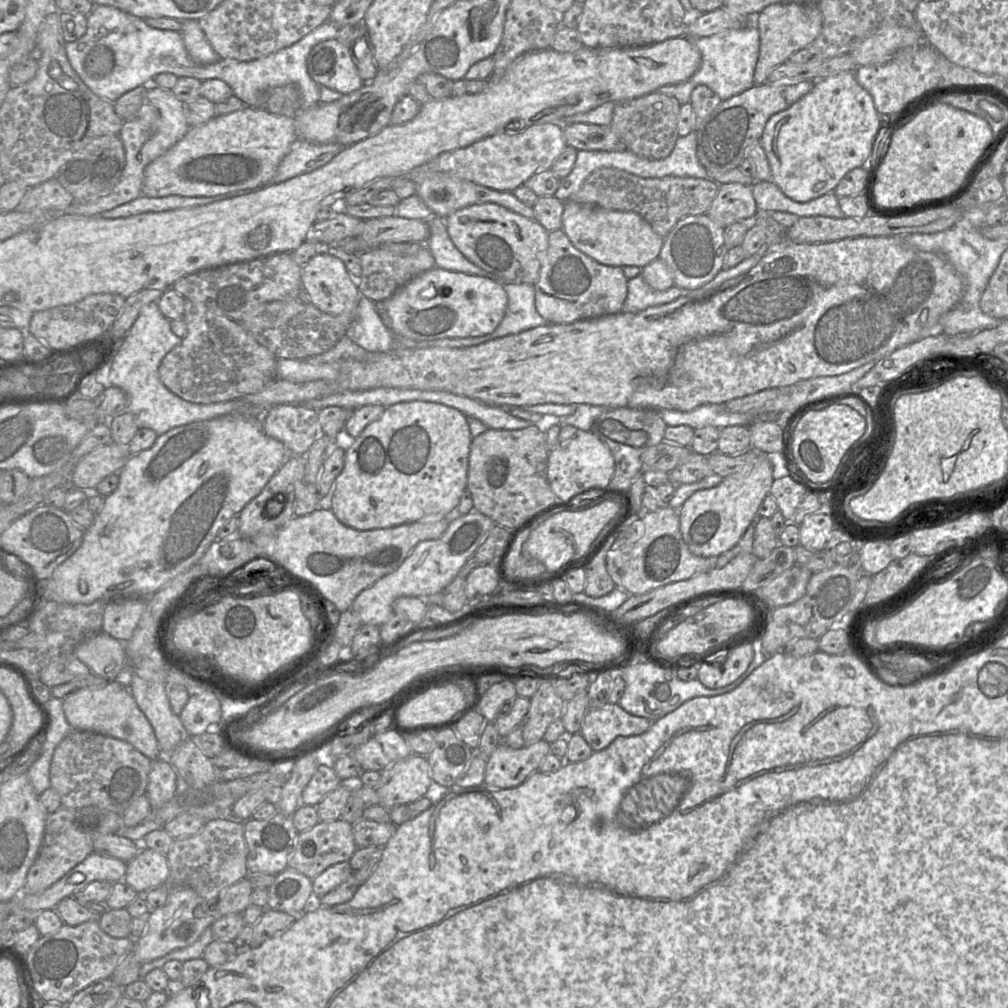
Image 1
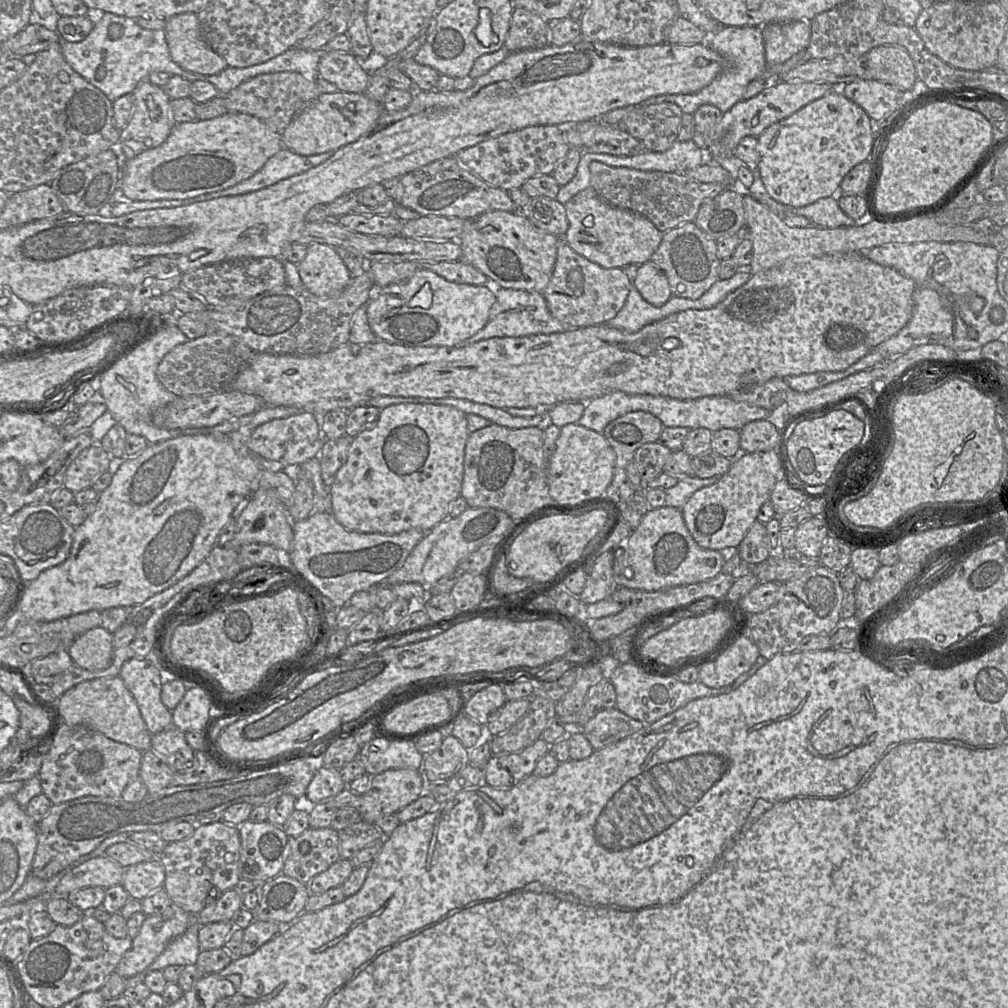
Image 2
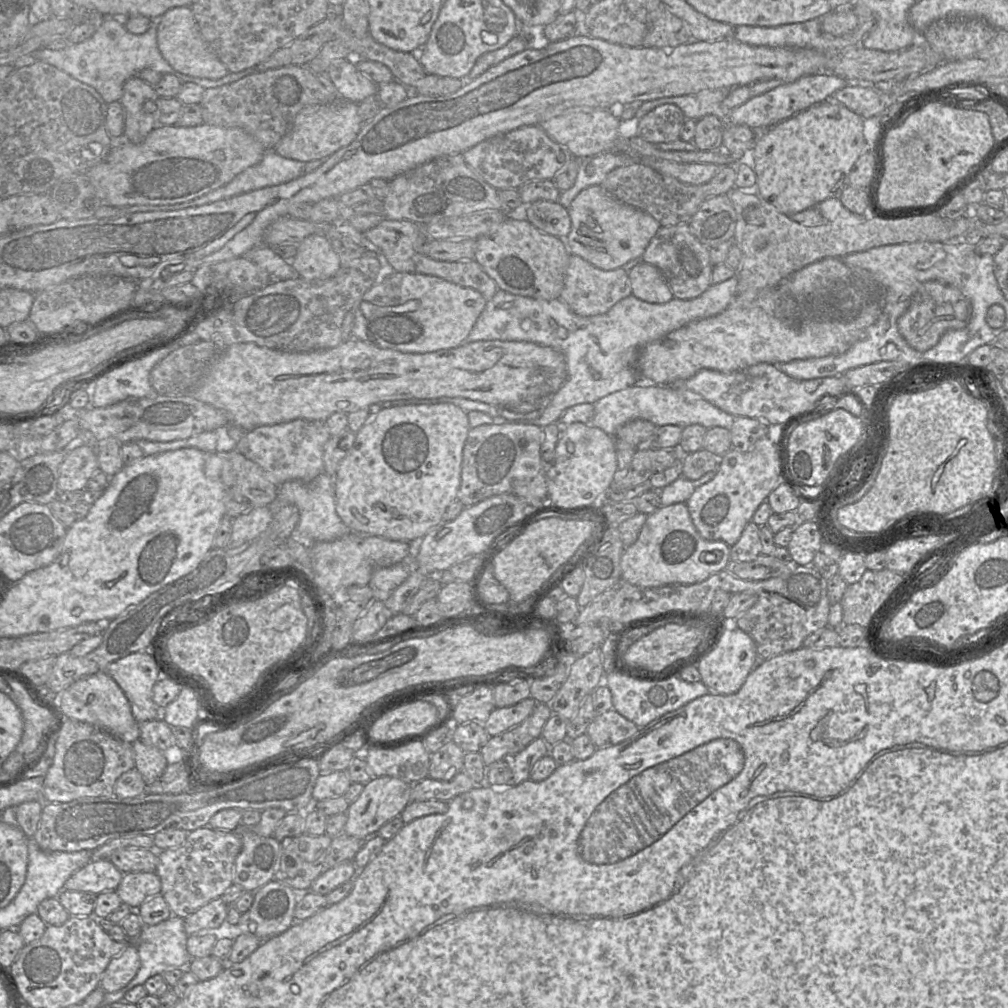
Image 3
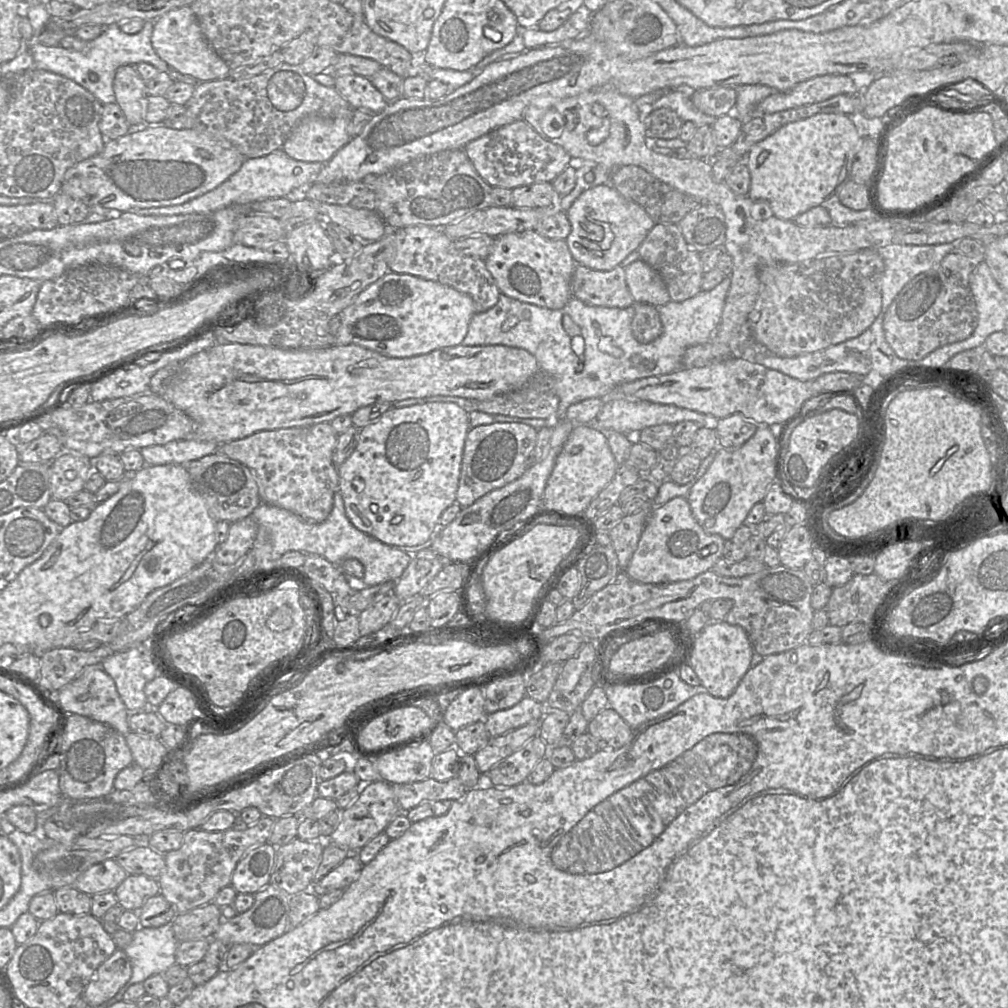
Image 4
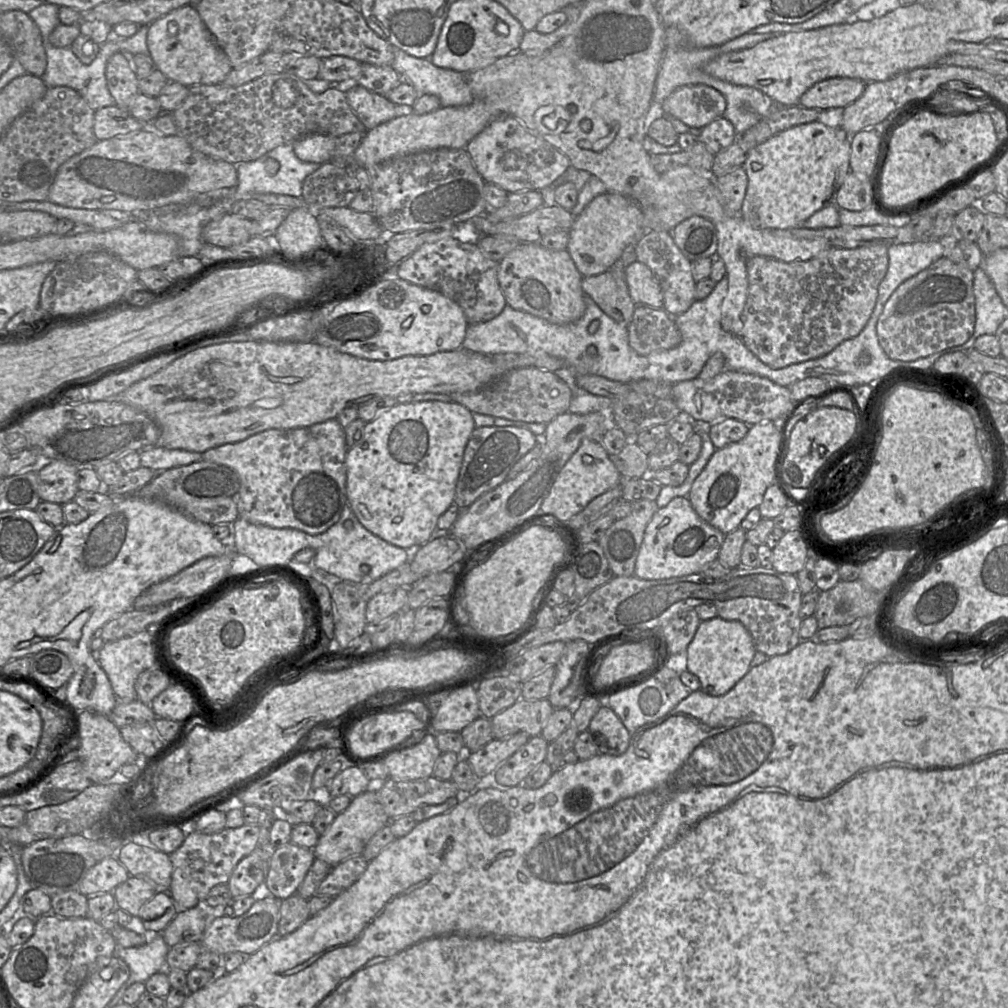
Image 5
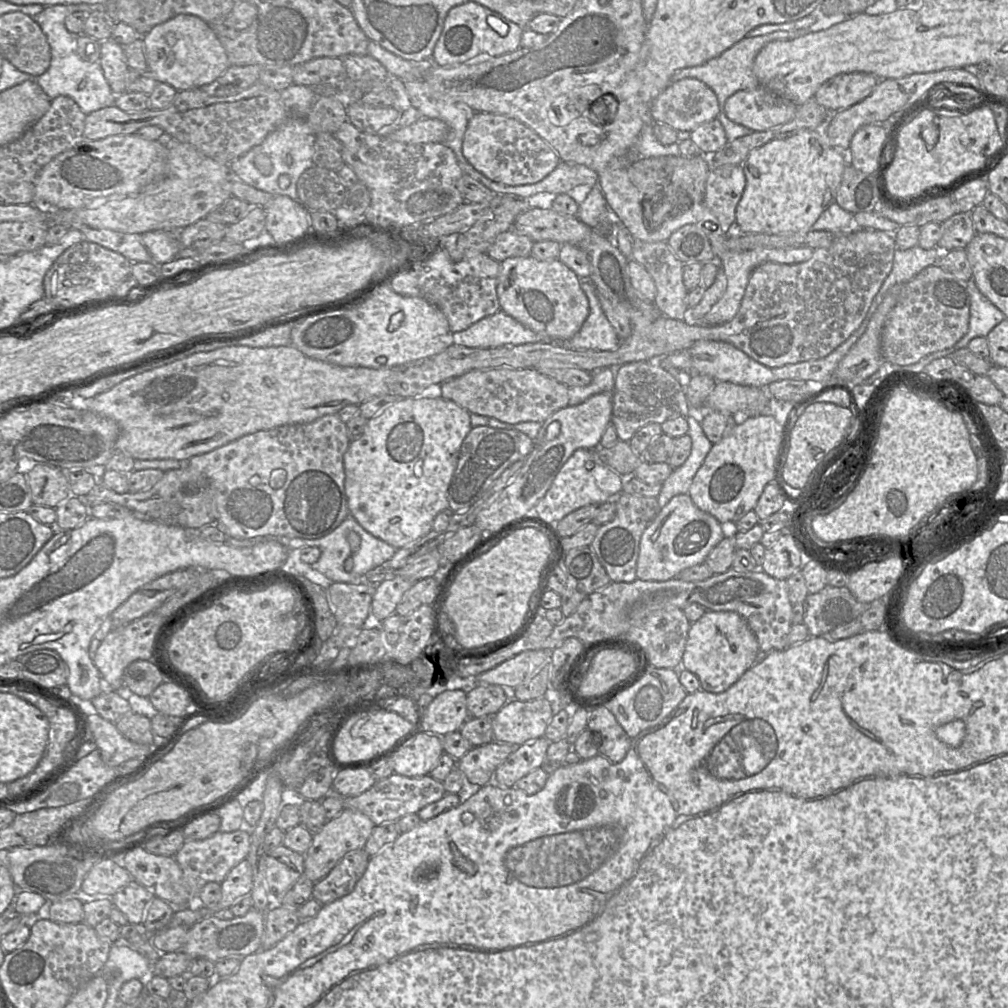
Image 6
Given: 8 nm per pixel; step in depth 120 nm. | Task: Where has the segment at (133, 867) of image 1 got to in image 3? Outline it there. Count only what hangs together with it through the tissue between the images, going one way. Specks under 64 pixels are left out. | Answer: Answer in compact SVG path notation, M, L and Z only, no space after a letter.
M156 872L125 873L116 892L123 903L138 909L146 899L161 893L161 879Z

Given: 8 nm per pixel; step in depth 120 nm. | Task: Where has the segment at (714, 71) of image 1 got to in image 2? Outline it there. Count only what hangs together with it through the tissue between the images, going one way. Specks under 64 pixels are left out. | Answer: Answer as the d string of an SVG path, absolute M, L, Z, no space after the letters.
M720 26L718 31L708 35L708 46L723 58L723 69L709 85L696 93L659 95L648 98L636 105L648 106L662 102L672 102L679 106L683 113L693 115L701 105L711 104L725 113L742 100L745 89L752 80L766 79L779 81L780 76L809 61L809 55L805 49L794 54L780 65L768 66L765 60L762 27Z

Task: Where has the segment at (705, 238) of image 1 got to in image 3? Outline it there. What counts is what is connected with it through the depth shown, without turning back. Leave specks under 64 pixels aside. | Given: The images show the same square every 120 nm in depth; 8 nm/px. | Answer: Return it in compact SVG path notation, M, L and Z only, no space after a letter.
M689 223L674 226L661 226L649 242L642 260L660 270L665 277L674 297L692 299L701 295L711 285L713 266L709 248L704 246L691 233Z

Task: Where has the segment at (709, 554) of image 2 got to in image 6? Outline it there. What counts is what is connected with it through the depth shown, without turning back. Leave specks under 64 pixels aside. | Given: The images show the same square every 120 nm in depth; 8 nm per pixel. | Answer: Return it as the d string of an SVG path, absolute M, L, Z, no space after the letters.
M678 494L660 509L642 533L636 576L644 581L666 581L682 570L703 563L709 552L724 538L722 524L699 509L689 494Z

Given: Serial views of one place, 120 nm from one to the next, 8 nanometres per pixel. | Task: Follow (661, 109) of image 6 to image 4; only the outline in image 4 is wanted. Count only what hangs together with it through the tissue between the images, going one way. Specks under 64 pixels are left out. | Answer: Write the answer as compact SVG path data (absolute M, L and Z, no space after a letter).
M732 87L706 88L691 92L693 105L715 118L727 115L736 105L737 93Z

